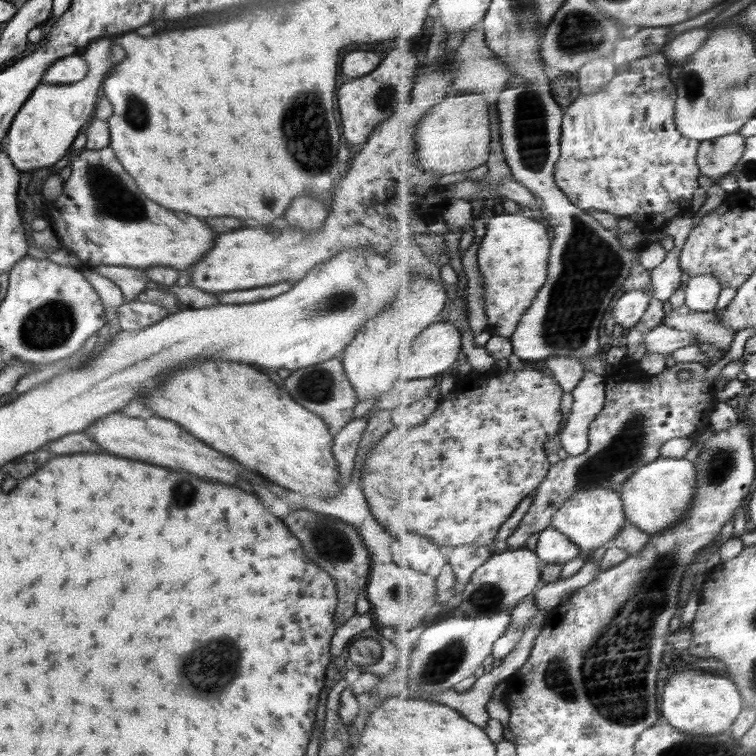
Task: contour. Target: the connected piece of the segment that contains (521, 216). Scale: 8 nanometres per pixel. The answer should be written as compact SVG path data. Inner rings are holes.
M531 212L504 214L490 222L488 236L480 250L480 268L486 286L485 307L493 336L514 337L528 309L537 301L551 269L553 242L548 228L532 220Z

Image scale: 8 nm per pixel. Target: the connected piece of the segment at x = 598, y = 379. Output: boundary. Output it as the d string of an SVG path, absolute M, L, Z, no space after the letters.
M587 371L584 380L574 390L573 413L557 439L559 447L571 456L580 456L590 448L592 423L607 403L607 380L608 376Z

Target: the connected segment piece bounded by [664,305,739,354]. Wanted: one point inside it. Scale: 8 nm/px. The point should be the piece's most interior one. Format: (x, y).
(708, 326)

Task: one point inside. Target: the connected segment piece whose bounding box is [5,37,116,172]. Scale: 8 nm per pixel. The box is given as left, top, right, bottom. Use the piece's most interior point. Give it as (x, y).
(47, 124)

